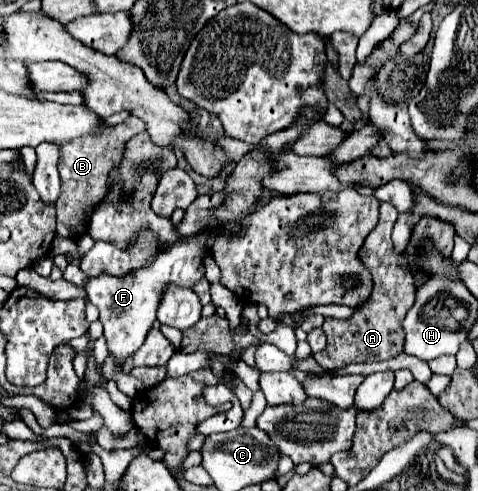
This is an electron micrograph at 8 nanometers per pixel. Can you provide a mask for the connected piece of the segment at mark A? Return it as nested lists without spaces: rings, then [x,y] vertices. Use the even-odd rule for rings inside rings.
[[[382,202],[380,220],[360,248],[360,262],[372,274],[372,292],[368,300],[360,302],[348,320],[326,318],[322,324],[322,330],[328,336],[328,344],[322,352],[316,352],[314,358],[324,370],[342,370],[352,362],[390,360],[404,352],[402,320],[416,300],[416,286],[406,256],[394,250],[392,224],[396,224],[396,214],[398,212],[392,208],[392,204]]]

